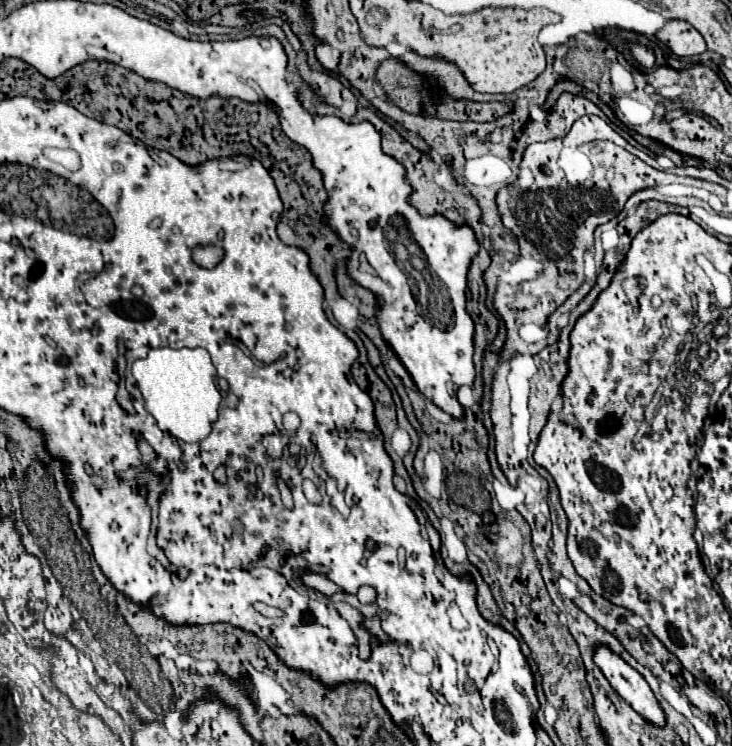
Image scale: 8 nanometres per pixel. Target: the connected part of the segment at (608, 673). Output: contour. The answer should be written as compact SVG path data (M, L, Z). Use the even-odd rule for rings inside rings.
M597 644L593 648L593 662L601 668L615 692L625 698L645 720L657 726L665 722L663 710L645 678L635 668L631 668L619 654L613 654L613 650L609 650L609 646L605 644Z

